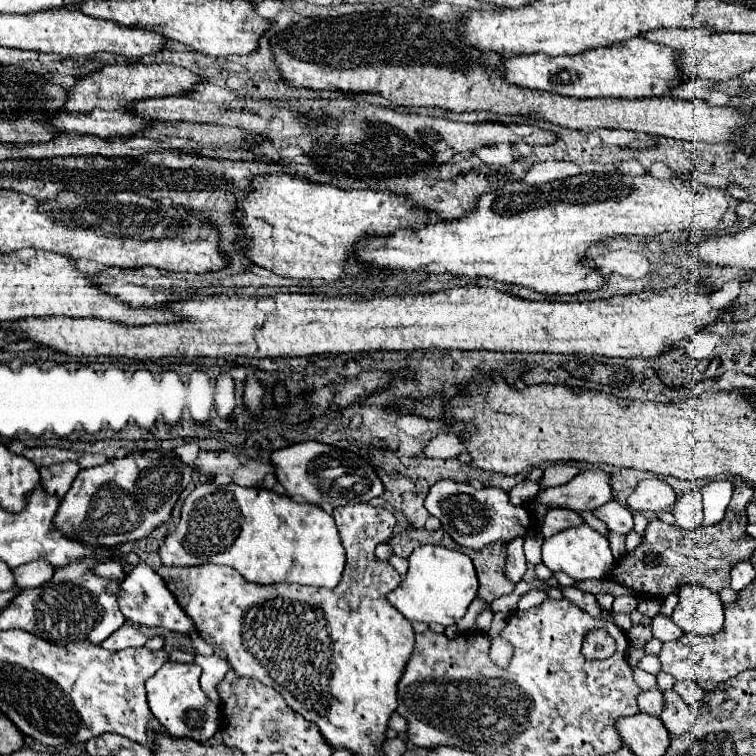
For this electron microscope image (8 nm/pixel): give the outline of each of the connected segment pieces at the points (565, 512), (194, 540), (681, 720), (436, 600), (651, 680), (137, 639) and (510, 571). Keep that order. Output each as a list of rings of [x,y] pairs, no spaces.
[[[549,509],[545,519],[543,519],[541,533],[545,537],[551,537],[551,535],[555,535],[559,531],[565,531],[569,527],[577,527],[581,523],[583,523],[583,519],[575,511],[569,511],[569,509]]]
[[[201,483],[185,499],[181,519],[159,547],[161,563],[167,567],[193,567],[203,563],[231,565],[247,581],[273,585],[281,581],[333,587],[337,585],[345,553],[335,521],[321,507],[295,503],[259,487]]]
[[[665,691],[663,695],[665,695],[665,709],[659,715],[659,719],[663,721],[671,739],[681,737],[689,731],[689,727],[695,719],[691,713],[691,707],[685,705],[685,701],[675,691]]]
[[[423,545],[409,555],[409,573],[397,589],[387,593],[387,601],[409,621],[439,623],[443,627],[463,619],[467,607],[477,597],[477,575],[469,555],[439,545]]]
[[[635,669],[635,681],[637,681],[637,685],[641,685],[643,691],[649,691],[649,689],[657,687],[655,675],[651,675],[651,673],[643,671],[643,669]]]
[[[123,625],[121,629],[117,629],[111,637],[107,637],[101,647],[103,649],[109,649],[109,651],[121,651],[121,649],[127,649],[127,647],[141,647],[145,645],[147,637],[133,625]]]
[[[515,539],[507,545],[507,559],[505,559],[505,577],[511,583],[519,583],[527,571],[527,561],[523,555],[523,539]]]

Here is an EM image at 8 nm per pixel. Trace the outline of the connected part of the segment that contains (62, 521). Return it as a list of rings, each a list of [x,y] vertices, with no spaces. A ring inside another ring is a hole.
[[[135,453],[127,457],[117,457],[105,465],[97,465],[91,469],[81,469],[77,479],[73,481],[71,489],[65,493],[59,509],[53,517],[55,529],[61,531],[65,537],[75,539],[83,545],[91,547],[119,547],[129,541],[143,539],[151,535],[155,527],[165,523],[171,517],[171,509],[179,499],[179,493],[189,485],[193,469],[177,459],[173,453]]]

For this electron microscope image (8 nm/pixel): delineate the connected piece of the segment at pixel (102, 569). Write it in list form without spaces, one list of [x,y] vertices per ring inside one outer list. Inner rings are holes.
[[[101,563],[95,573],[99,573],[101,577],[115,579],[115,577],[121,577],[123,575],[123,567],[119,567],[119,563]]]

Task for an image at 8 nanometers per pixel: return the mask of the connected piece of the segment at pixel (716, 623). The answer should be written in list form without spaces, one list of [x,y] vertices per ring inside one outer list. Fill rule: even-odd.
[[[681,585],[679,603],[671,619],[685,633],[719,633],[719,629],[723,629],[723,603],[719,599],[719,593],[709,591],[701,585]]]

